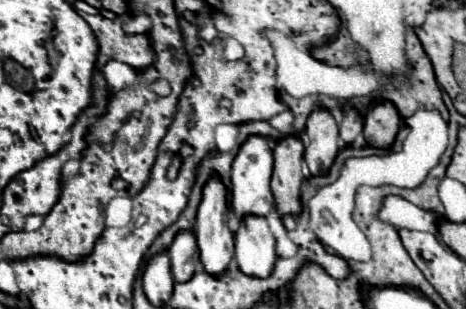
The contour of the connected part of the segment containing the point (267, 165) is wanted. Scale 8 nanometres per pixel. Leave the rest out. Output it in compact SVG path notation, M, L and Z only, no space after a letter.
M249 136L233 160L231 170L231 212L241 220L245 216L267 216L273 208L273 194L269 188L273 172L273 154L269 140L263 136Z

